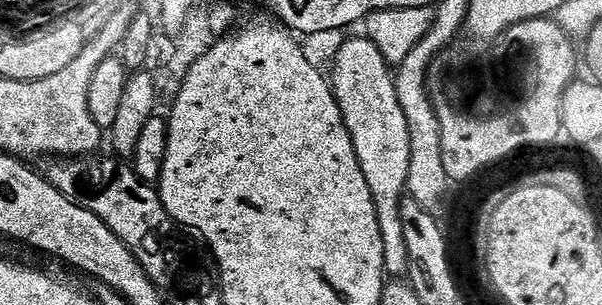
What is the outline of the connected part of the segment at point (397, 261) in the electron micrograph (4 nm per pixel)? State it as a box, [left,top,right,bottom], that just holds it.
[330,38,410,277]

